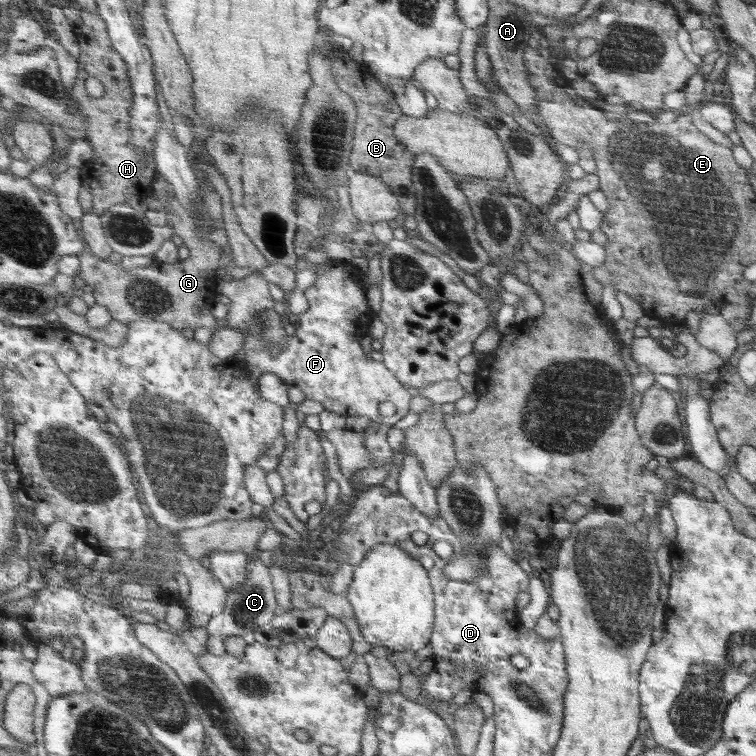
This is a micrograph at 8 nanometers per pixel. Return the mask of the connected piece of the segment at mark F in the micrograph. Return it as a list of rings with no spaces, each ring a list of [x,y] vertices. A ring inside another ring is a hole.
[[[328,258],[324,264],[314,265],[309,268],[311,273],[319,274],[313,280],[314,286],[310,286],[303,294],[309,304],[308,310],[298,316],[300,327],[296,328],[295,334],[289,336],[289,340],[276,351],[258,352],[257,350],[246,350],[245,364],[259,368],[264,373],[272,373],[279,376],[288,386],[297,386],[306,399],[312,399],[322,404],[325,410],[348,410],[338,412],[338,414],[348,414],[354,416],[367,416],[370,420],[379,424],[387,424],[391,427],[401,418],[408,414],[409,402],[417,396],[417,391],[404,386],[396,375],[386,369],[383,363],[366,364],[368,356],[360,348],[360,338],[366,334],[366,324],[370,318],[370,308],[366,304],[364,296],[364,286],[358,280],[358,269],[351,262],[346,262],[334,258]],[[382,402],[392,402],[396,406],[395,414],[383,416],[378,411],[378,406]]]

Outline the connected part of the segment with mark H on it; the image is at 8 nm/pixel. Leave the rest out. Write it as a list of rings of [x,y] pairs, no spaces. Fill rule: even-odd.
[[[83,10],[83,25],[77,27],[75,32],[77,36],[82,38],[81,46],[86,51],[86,62],[80,62],[80,76],[74,90],[75,100],[79,102],[79,107],[83,114],[89,118],[89,138],[94,148],[94,156],[84,166],[83,188],[90,188],[95,196],[95,212],[99,215],[112,210],[117,204],[126,203],[130,198],[153,199],[154,196],[154,180],[159,174],[157,159],[154,157],[145,157],[132,142],[133,128],[131,127],[131,110],[135,103],[135,90],[130,74],[129,63],[120,54],[114,46],[113,40],[109,34],[109,24],[100,14],[94,14]],[[94,76],[105,85],[105,93],[101,98],[93,98],[88,93],[86,82],[88,78]]]

